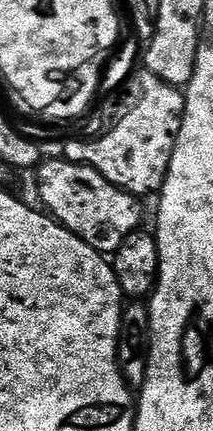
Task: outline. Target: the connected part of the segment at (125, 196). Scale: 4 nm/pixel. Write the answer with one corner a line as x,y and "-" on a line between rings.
65,158
57,159
43,159
36,169
38,196
43,204
41,207
97,252
115,253
129,235
143,227
143,201
108,182
108,178
87,164
77,164

